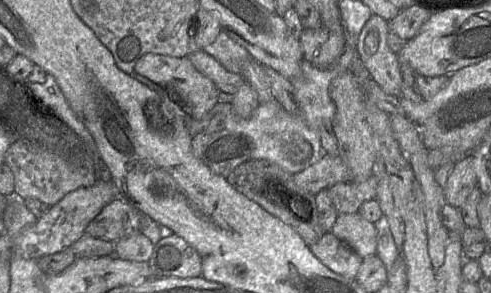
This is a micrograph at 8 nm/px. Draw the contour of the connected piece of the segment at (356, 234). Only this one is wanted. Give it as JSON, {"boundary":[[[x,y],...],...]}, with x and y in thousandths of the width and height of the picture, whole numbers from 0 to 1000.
{"boundary":[[[731,727],[688,730],[672,792],[707,833],[737,884],[766,867],[768,788],[764,768]]]}

